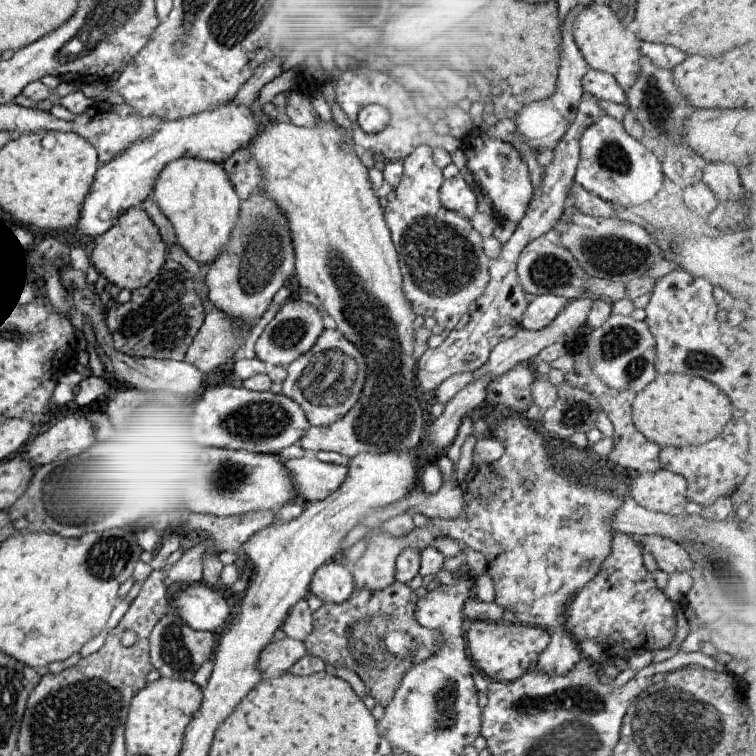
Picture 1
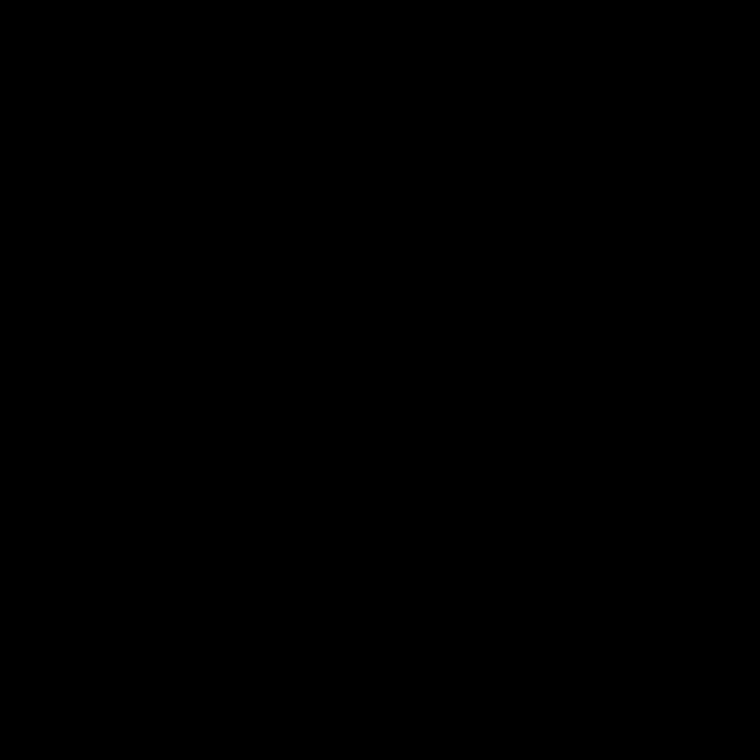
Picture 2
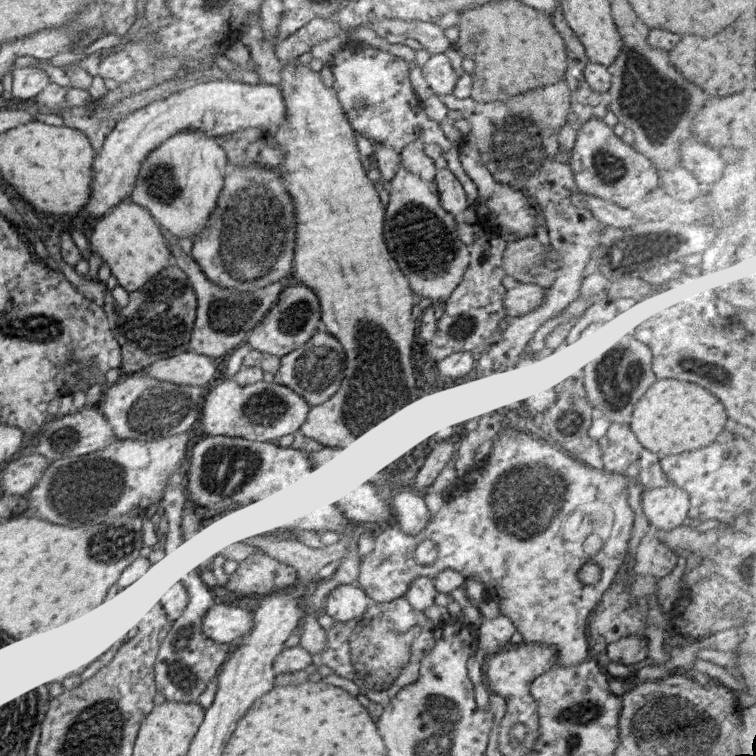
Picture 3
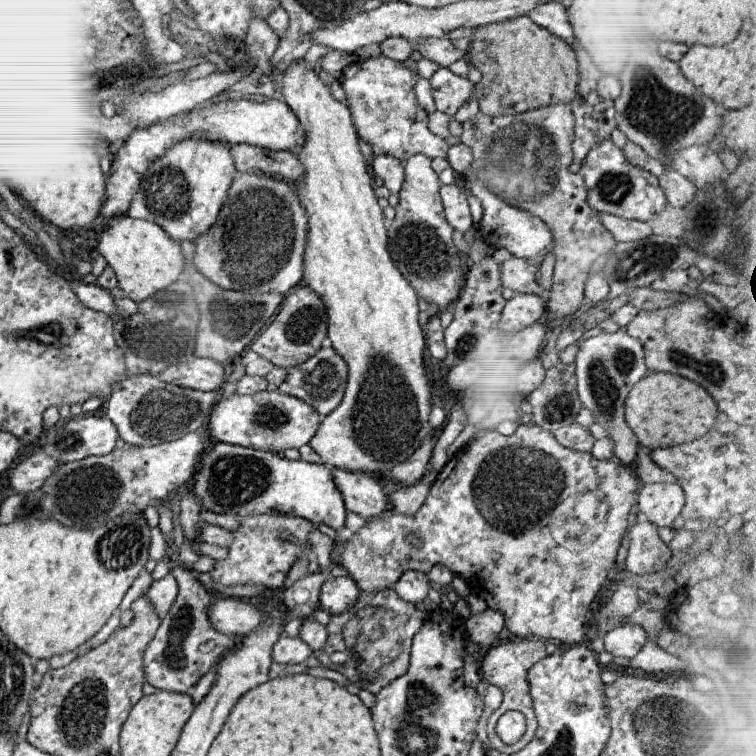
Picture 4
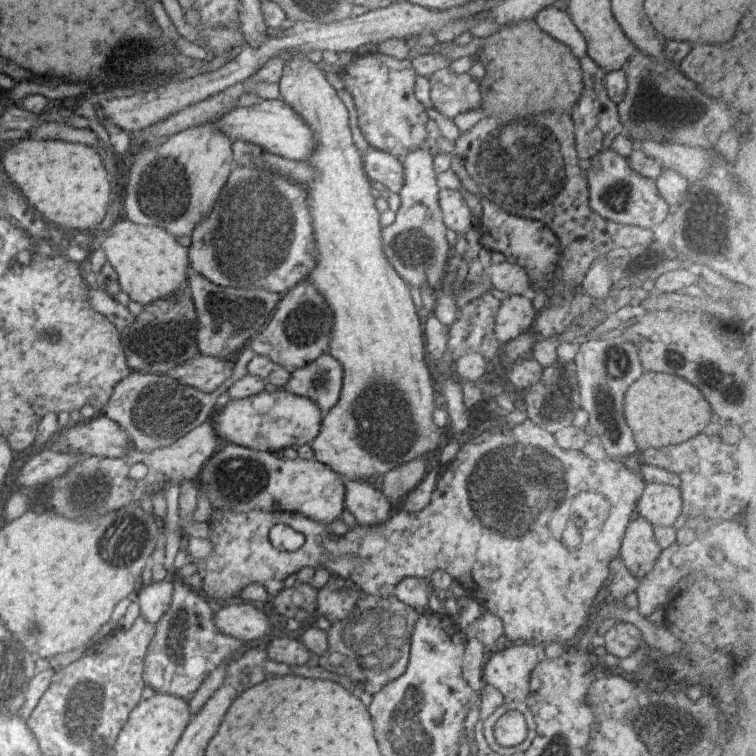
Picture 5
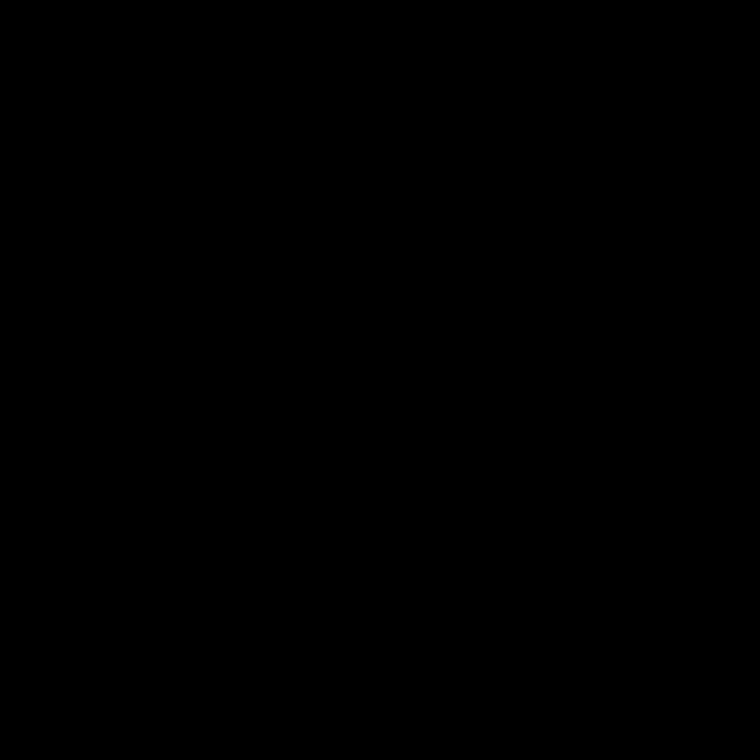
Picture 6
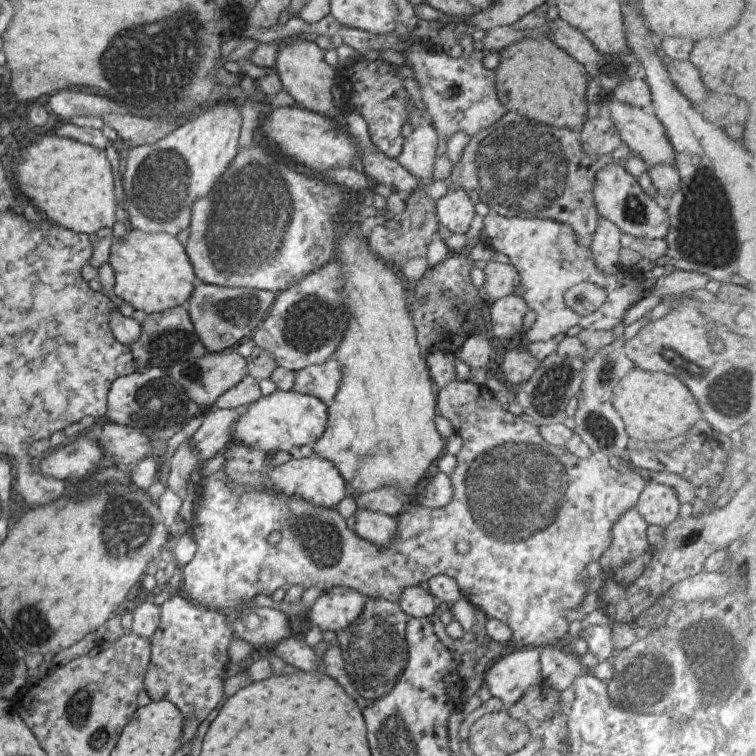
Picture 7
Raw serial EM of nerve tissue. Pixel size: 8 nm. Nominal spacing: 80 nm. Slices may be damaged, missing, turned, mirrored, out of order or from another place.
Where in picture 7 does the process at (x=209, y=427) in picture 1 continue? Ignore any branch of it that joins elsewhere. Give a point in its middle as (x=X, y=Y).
(x=277, y=423)

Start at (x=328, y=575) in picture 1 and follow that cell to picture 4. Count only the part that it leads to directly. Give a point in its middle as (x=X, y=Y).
(x=338, y=594)

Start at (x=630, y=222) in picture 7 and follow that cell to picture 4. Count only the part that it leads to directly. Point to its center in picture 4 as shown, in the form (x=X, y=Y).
(x=614, y=186)

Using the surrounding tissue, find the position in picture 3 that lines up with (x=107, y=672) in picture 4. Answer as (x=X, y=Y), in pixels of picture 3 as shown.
(x=118, y=691)

